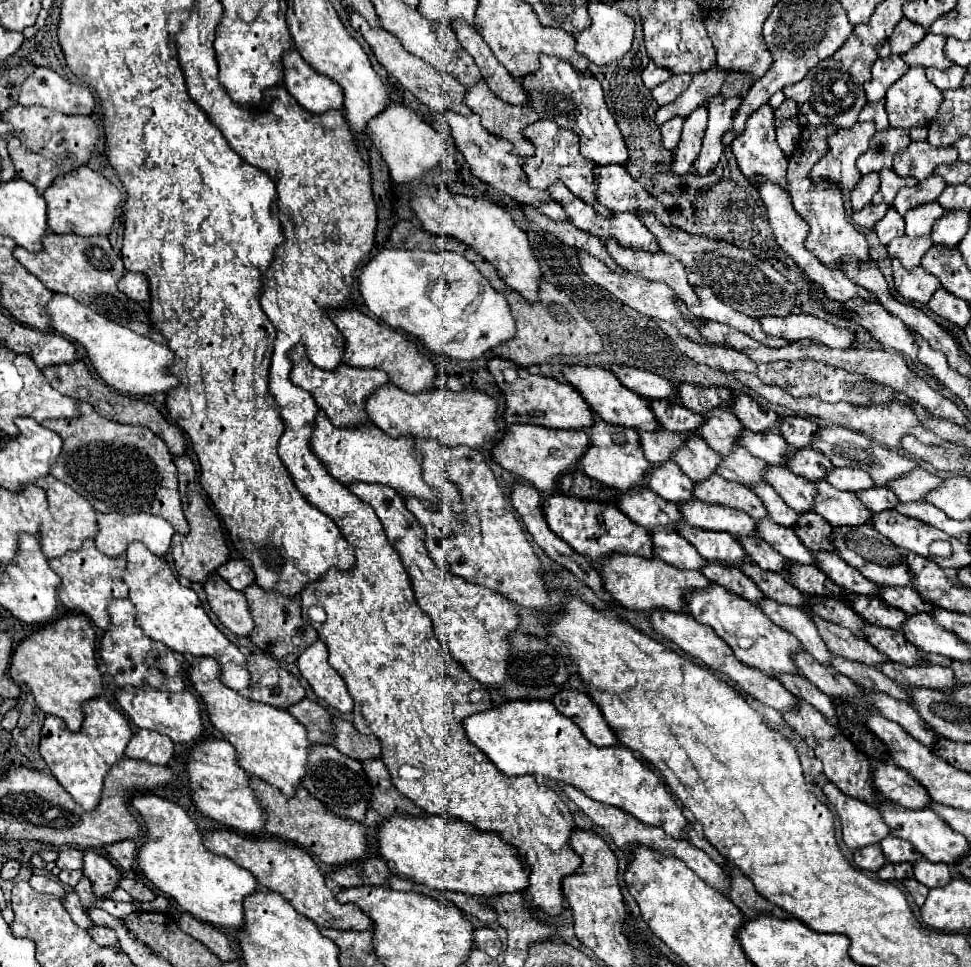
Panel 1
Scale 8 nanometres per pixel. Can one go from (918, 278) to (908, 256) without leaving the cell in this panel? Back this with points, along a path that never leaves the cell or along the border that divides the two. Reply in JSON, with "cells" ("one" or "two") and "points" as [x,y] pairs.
{"cells":"two","points":[[891,258],[898,259],[898,261],[900,261],[900,263],[904,266],[904,269],[907,269],[909,272],[912,269],[921,266]]}

